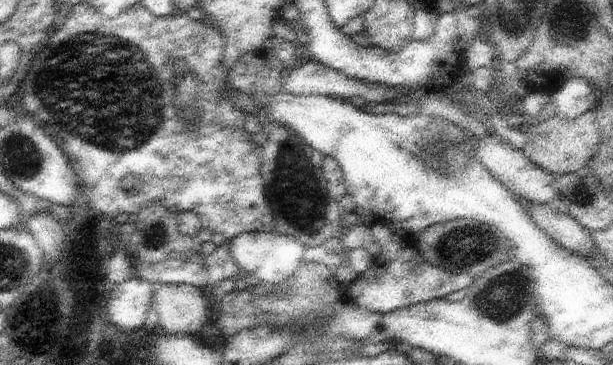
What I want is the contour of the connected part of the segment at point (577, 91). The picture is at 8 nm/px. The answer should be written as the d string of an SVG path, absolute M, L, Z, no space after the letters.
M570 77L554 91L552 103L558 117L572 120L587 111L593 111L597 99L586 79Z

